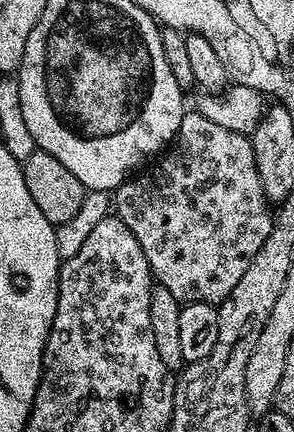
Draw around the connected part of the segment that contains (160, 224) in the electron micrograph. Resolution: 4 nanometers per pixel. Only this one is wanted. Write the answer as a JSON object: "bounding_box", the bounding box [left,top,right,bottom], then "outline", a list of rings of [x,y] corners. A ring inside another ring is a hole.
{"bounding_box":[113,111,274,306],"outline":[[[186,111],[182,114],[178,136],[174,138],[169,148],[153,164],[146,168],[143,168],[137,175],[123,181],[117,189],[113,190],[113,212],[126,224],[128,231],[132,231],[132,235],[136,235],[136,243],[140,243],[140,247],[150,264],[153,280],[157,284],[165,287],[177,301],[183,303],[203,301],[209,305],[217,306],[232,291],[232,287],[236,287],[236,283],[240,283],[240,278],[243,277],[244,271],[248,271],[248,263],[252,263],[252,258],[256,255],[256,251],[260,251],[260,247],[264,247],[264,239],[268,239],[268,231],[272,231],[274,226],[272,209],[262,193],[260,175],[256,171],[256,155],[250,146],[250,137],[244,133],[228,131],[228,127],[219,127],[216,123],[212,123],[212,119],[205,117],[203,113]]]}

